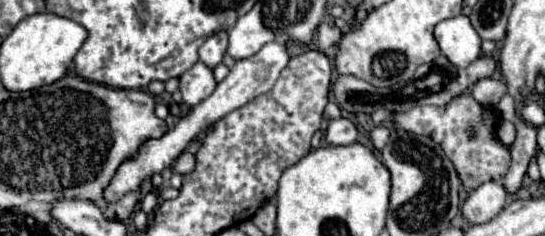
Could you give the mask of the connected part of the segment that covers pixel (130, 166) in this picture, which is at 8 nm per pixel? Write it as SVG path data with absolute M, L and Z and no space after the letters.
M276 42L266 44L260 52L256 52L256 54L250 56L250 58L238 60L238 62L234 64L234 68L230 70L230 74L216 86L216 90L214 90L206 100L202 100L200 104L196 104L194 108L190 108L190 112L172 128L172 132L168 130L162 138L158 138L158 140L148 140L146 144L142 144L142 148L140 148L140 152L138 152L136 158L124 162L124 164L118 168L114 180L110 182L110 186L108 186L106 192L104 192L106 200L108 200L108 202L116 202L116 200L120 200L126 192L138 190L140 184L142 184L146 178L150 178L152 174L162 172L164 168L168 168L168 166L182 154L182 150L184 150L202 130L210 128L216 120L224 118L224 116L230 114L232 110L244 106L244 104L250 102L252 98L256 98L256 96L268 92L268 90L274 86L278 74L288 66L288 60L290 60L290 54L288 54L286 44L276 44Z

